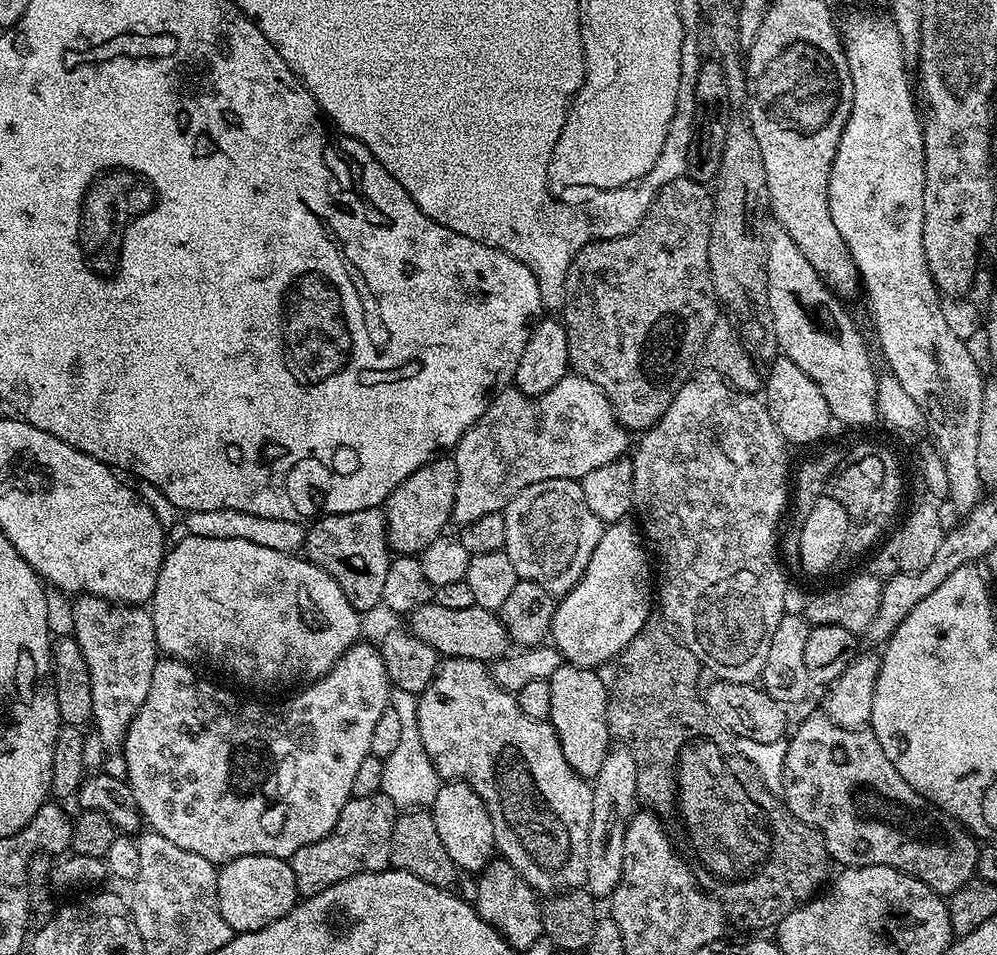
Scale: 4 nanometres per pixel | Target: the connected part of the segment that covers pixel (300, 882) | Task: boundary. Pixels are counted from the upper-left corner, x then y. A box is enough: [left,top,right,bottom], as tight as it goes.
[290,794,398,898]

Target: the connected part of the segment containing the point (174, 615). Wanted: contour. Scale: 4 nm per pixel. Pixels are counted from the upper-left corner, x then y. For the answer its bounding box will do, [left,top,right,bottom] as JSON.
[150,534,361,684]

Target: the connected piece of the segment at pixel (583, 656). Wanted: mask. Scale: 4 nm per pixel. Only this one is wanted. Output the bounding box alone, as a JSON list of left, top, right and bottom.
[549,520,654,668]

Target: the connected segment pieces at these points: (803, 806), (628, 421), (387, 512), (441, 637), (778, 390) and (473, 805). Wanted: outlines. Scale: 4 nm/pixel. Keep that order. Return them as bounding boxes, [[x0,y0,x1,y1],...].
[[782,714,981,898],[562,174,718,434],[382,458,458,556],[407,602,510,662],[762,355,834,445],[430,780,496,874]]

